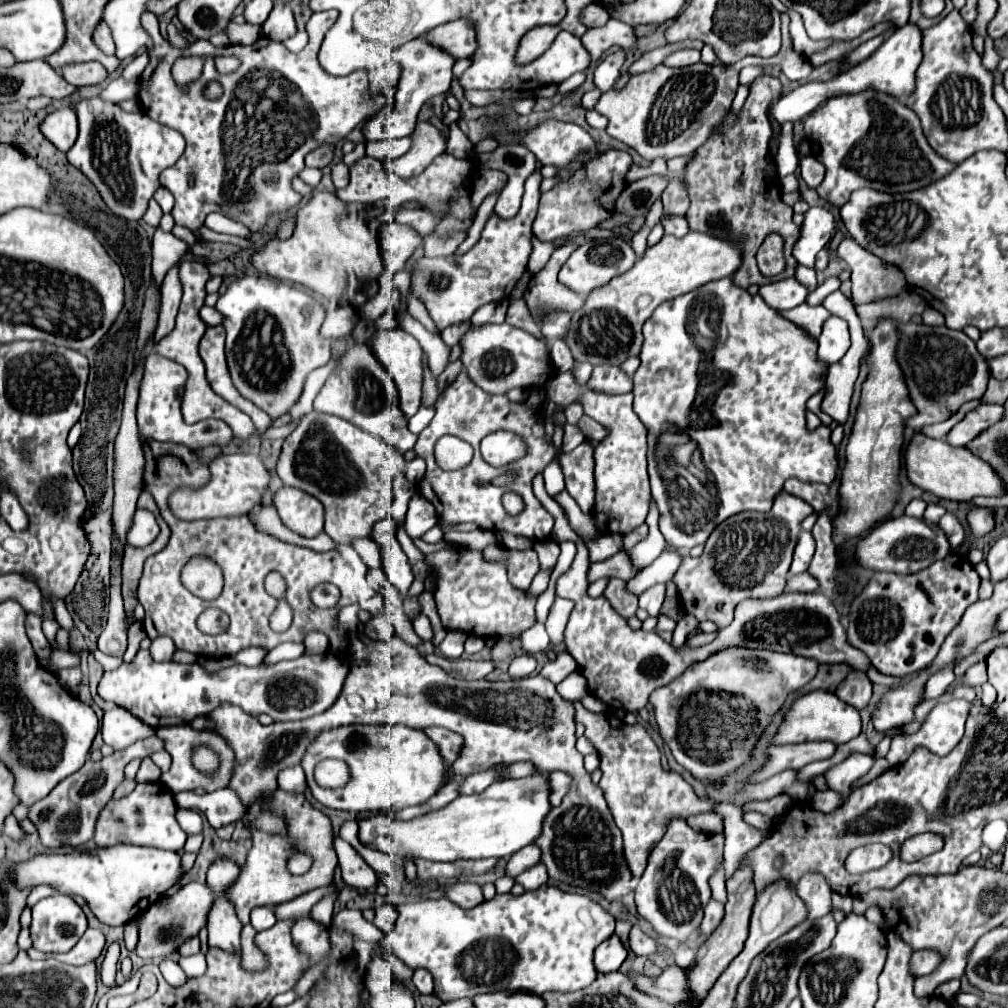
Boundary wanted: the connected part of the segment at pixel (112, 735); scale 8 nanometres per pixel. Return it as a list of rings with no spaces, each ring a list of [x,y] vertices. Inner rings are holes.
[[[112,709],[104,713],[102,719],[102,739],[112,749],[126,749],[126,745],[132,745],[134,741],[142,737],[150,737],[156,733],[154,727],[138,721],[124,709]]]

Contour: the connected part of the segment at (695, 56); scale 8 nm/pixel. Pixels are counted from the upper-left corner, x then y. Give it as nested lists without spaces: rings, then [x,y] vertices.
[[[682,49],[682,51],[676,51],[672,55],[666,57],[666,65],[668,67],[686,67],[686,65],[694,65],[700,61],[700,51],[694,51],[694,49]]]

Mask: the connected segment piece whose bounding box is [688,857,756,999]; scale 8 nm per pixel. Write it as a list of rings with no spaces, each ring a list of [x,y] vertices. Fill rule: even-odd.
[[[746,857],[740,859],[738,869],[734,871],[734,875],[726,881],[728,887],[728,901],[726,901],[726,909],[724,909],[724,919],[722,923],[716,927],[716,931],[710,935],[710,939],[698,949],[698,961],[696,967],[688,971],[690,977],[690,987],[694,991],[694,995],[698,999],[704,999],[706,993],[710,991],[710,987],[716,983],[716,979],[722,975],[722,971],[732,963],[732,959],[736,955],[740,955],[740,951],[744,949],[744,941],[748,937],[748,923],[750,923],[750,913],[752,913],[752,905],[756,899],[756,889],[754,889],[754,879],[750,877],[750,865],[746,865]]]

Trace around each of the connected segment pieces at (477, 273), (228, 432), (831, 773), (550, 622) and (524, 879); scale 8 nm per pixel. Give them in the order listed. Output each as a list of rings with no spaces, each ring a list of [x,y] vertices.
[[[536,169],[526,179],[520,213],[508,221],[492,215],[482,231],[480,241],[466,255],[444,259],[424,257],[422,261],[418,261],[414,271],[416,277],[412,275],[412,291],[426,305],[438,331],[470,321],[474,311],[486,303],[510,297],[510,291],[526,271],[532,253],[532,223],[536,219],[536,209],[540,201],[540,183],[542,175]]]
[[[152,353],[146,359],[146,371],[144,371],[144,379],[140,385],[140,399],[138,399],[138,411],[136,411],[136,419],[138,419],[138,429],[140,433],[150,439],[156,441],[170,441],[170,443],[178,443],[178,445],[186,445],[194,451],[216,445],[216,447],[226,447],[230,445],[232,439],[232,429],[218,421],[218,419],[206,419],[206,421],[198,421],[194,425],[184,423],[182,413],[180,413],[180,389],[186,385],[188,381],[188,373],[182,365],[164,359],[156,353]]]
[[[852,753],[848,759],[844,759],[842,763],[834,765],[832,769],[826,771],[828,787],[842,795],[842,805],[848,801],[852,785],[858,779],[862,779],[872,769],[872,765],[874,765],[874,759],[870,755]]]
[[[556,597],[554,605],[550,607],[550,615],[546,619],[546,631],[550,635],[550,641],[552,645],[560,643],[564,639],[564,629],[566,629],[566,621],[572,613],[572,607],[574,603],[570,599],[562,599],[562,597]]]
[[[542,863],[526,869],[524,873],[520,873],[516,877],[516,883],[520,883],[526,891],[534,891],[540,885],[544,885],[546,881],[548,881],[548,873],[546,873],[546,865],[542,865]]]

